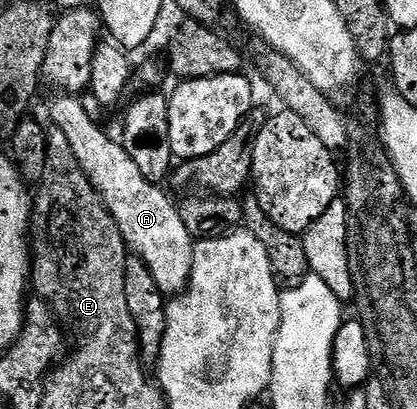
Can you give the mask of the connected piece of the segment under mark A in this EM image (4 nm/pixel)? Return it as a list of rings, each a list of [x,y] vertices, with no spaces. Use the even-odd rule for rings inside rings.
[[[58,98],[50,106],[50,118],[60,132],[64,132],[68,144],[72,144],[72,156],[80,164],[80,168],[88,176],[88,180],[102,198],[106,210],[116,220],[122,238],[125,240],[129,253],[138,255],[147,266],[153,280],[164,296],[176,296],[183,292],[190,278],[193,264],[195,239],[184,228],[184,220],[180,216],[176,202],[173,202],[158,186],[153,186],[151,180],[132,160],[121,141],[109,138],[100,127],[94,123],[94,118],[82,107],[78,98]]]

